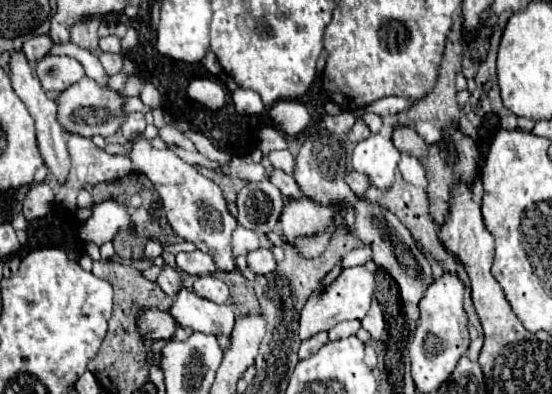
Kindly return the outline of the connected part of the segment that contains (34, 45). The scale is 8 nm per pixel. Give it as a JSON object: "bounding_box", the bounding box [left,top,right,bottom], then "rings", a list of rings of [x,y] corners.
{"bounding_box":[22,34,52,60],"rings":[[[42,34],[42,36],[34,36],[28,42],[24,42],[22,52],[26,54],[28,60],[40,60],[48,54],[50,46],[52,46],[52,40],[46,34]]]}

